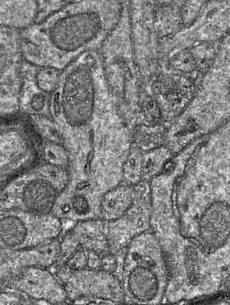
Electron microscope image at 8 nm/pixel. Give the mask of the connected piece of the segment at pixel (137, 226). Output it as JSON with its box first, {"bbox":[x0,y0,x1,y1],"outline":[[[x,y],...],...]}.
{"bbox":[105,180,151,256],"outline":[[[141,180],[133,186],[133,201],[122,217],[105,222],[109,254],[116,256],[126,250],[132,239],[151,231],[151,189],[148,181]]]}

